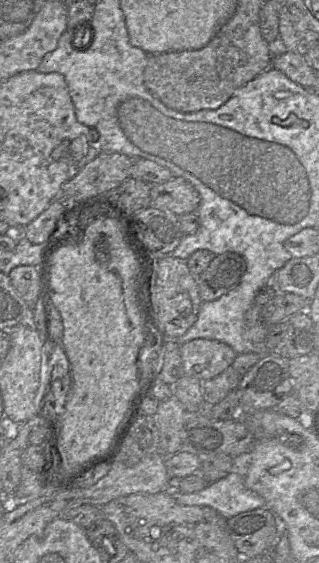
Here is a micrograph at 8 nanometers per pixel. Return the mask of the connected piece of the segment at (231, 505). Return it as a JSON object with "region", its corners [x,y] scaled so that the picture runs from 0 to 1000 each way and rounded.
{"region":[[[784,803],[737,815],[737,833],[708,847],[655,858],[618,876],[558,877],[549,883],[564,897],[643,899],[677,906],[708,924],[755,911],[834,899],[834,890],[768,861],[768,844],[784,824]]]}

